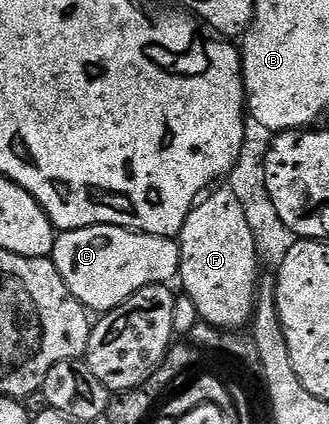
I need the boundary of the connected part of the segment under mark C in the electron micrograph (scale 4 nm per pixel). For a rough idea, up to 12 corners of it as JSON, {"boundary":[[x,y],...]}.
{"boundary":[[96,224],[60,233],[67,290],[104,314],[176,281],[168,236]]}

